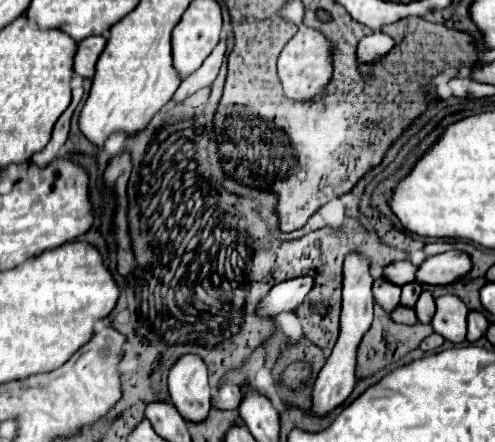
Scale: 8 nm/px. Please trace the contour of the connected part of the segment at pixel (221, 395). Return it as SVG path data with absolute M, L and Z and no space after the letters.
M220 385L218 389L218 395L212 399L212 407L214 409L236 409L240 405L240 399L242 399L242 393L240 393L240 387L238 385Z

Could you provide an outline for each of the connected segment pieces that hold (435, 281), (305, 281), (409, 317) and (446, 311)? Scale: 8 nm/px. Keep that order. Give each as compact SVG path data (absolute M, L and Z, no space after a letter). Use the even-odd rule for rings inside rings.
M446 251L422 261L416 271L416 281L430 285L448 285L462 279L470 271L470 267L472 263L466 253Z
M298 277L298 279L288 279L284 283L276 283L260 299L256 315L274 319L284 311L294 311L304 301L310 289L312 289L312 277Z
M400 305L400 307L396 307L396 309L392 311L392 319L394 319L396 323L402 323L402 325L416 325L416 323L418 323L416 311L410 309L410 307L404 307L404 305Z
M456 295L438 297L436 307L438 309L432 319L434 331L452 343L462 343L466 339L468 307Z

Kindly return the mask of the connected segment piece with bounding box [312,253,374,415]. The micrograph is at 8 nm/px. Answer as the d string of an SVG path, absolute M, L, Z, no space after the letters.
M348 255L344 261L344 291L342 291L342 315L340 315L340 337L336 341L336 347L332 349L332 355L328 357L326 365L320 369L316 383L314 383L314 395L312 395L312 411L316 415L328 415L334 407L346 401L346 397L352 393L356 383L356 353L358 345L364 337L364 333L372 325L372 275L370 275L370 263L362 255Z

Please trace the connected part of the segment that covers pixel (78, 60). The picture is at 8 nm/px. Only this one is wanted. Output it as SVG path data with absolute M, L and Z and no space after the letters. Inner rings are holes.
M86 37L84 41L80 41L74 55L74 73L78 73L80 77L92 77L96 59L100 57L104 45L104 37Z

